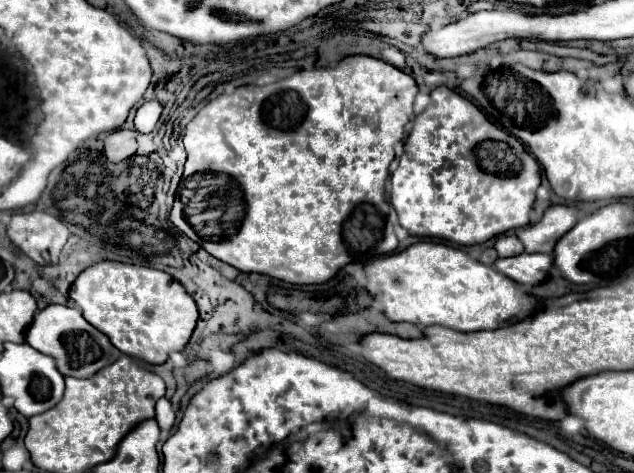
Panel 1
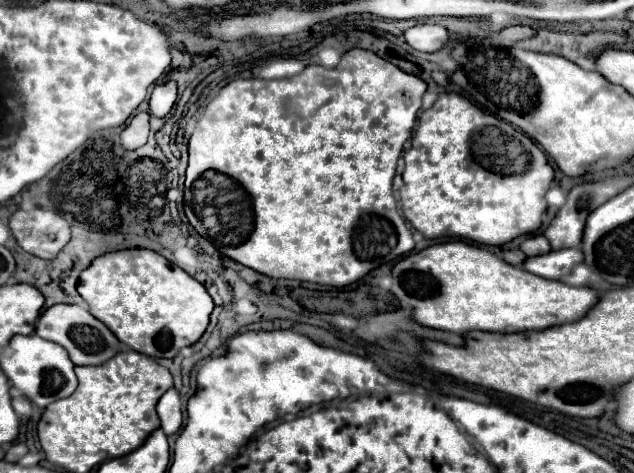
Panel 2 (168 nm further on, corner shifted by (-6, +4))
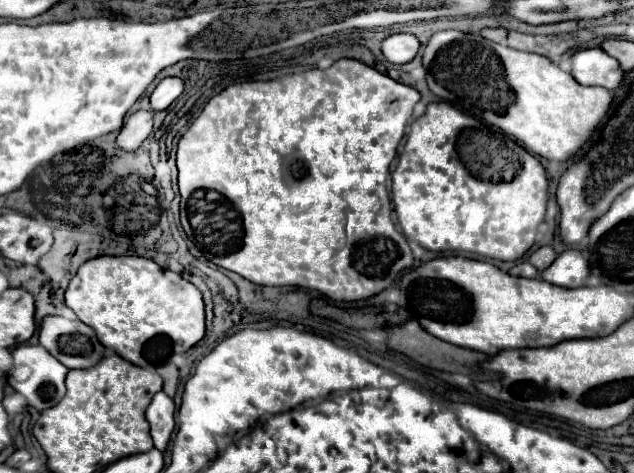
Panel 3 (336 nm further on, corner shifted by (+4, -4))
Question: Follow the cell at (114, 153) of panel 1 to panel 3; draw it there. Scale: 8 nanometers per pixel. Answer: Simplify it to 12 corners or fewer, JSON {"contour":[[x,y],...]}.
{"contour":[[138,110],[126,120],[116,142],[136,150],[152,132],[152,110]]}

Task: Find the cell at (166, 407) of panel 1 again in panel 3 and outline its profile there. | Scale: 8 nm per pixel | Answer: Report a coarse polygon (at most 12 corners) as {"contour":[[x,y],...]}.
{"contour":[[164,392],[146,410],[154,448],[164,450],[174,432],[174,402]]}

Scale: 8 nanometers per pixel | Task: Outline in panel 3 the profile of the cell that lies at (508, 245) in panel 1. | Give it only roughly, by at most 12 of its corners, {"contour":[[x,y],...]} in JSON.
{"contour":[[542,246],[528,256],[528,262],[544,270],[554,262],[552,246]]}

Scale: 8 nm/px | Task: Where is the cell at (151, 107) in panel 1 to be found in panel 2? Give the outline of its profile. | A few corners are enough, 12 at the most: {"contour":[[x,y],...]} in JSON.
{"contour":[[176,82],[158,84],[150,96],[150,114],[166,116],[176,102]]}

